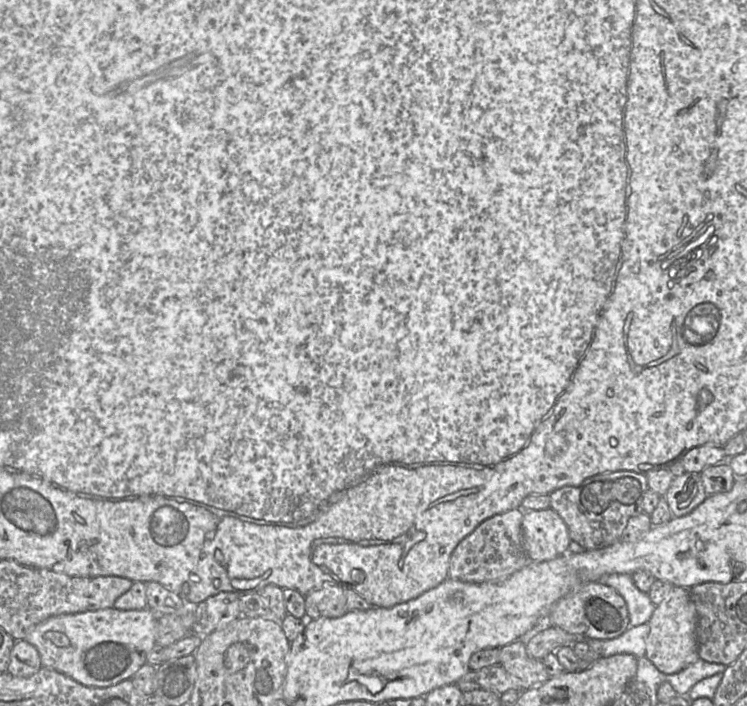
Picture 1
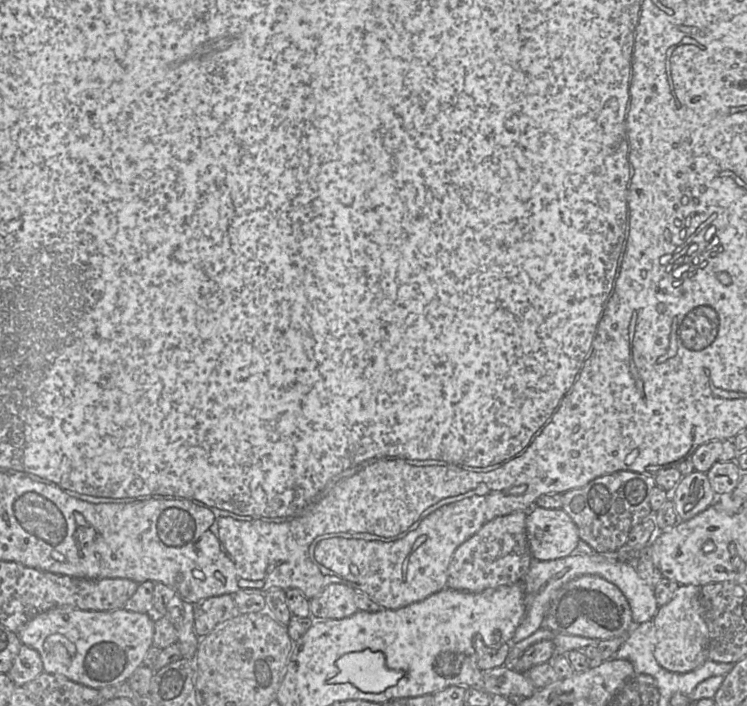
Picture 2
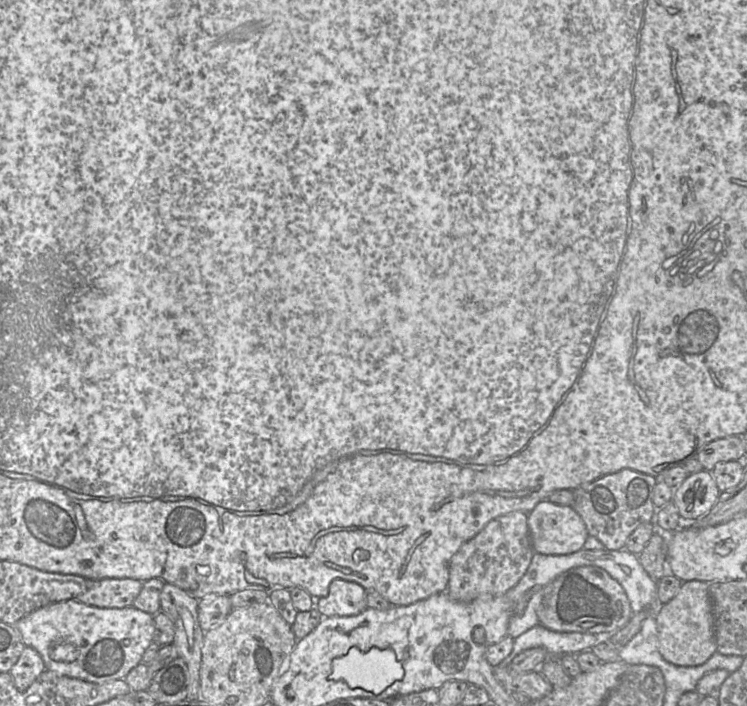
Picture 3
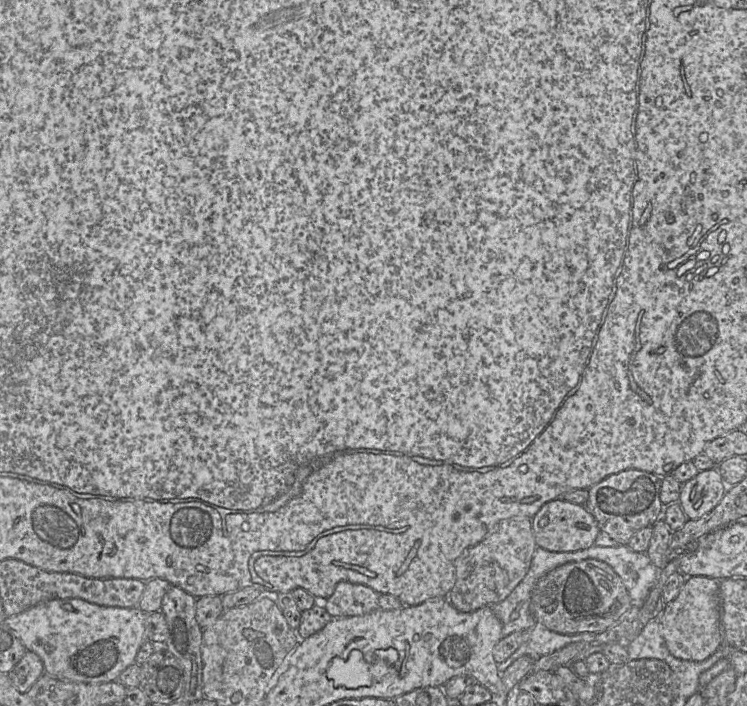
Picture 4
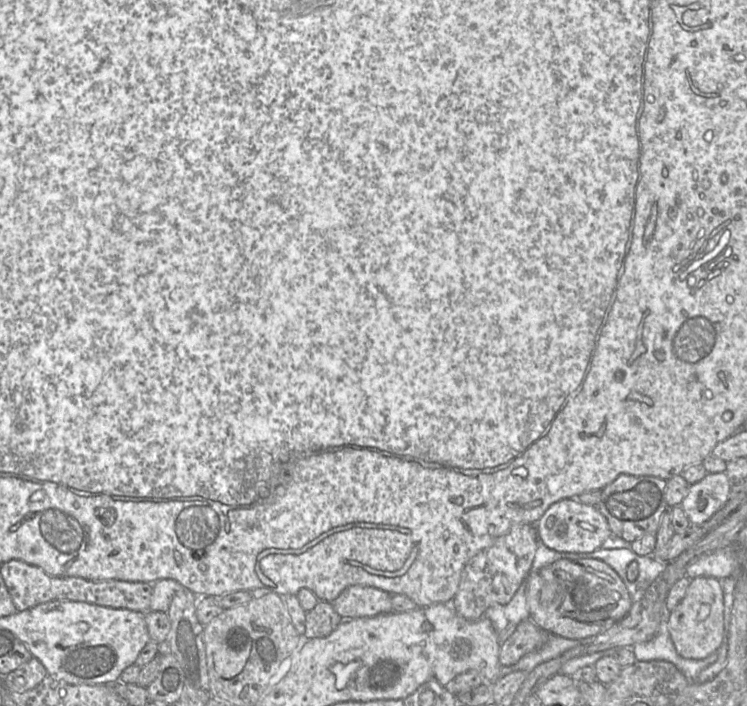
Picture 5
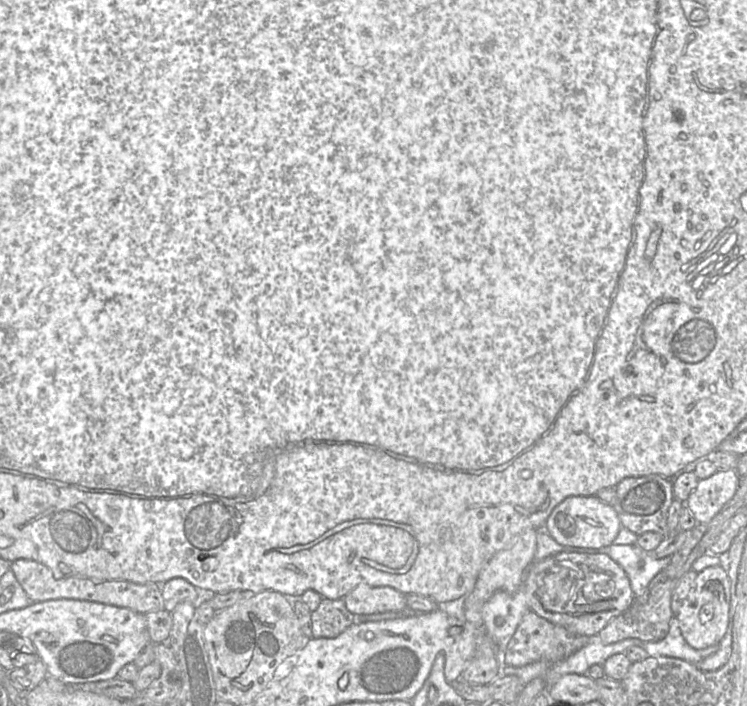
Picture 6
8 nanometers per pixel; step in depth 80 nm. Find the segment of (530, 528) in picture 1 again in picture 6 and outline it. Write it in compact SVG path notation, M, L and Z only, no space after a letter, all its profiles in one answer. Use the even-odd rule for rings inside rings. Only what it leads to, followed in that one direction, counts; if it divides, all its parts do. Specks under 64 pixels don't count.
M596 496L567 497L551 511L543 526L560 545L586 548L602 548L613 544L621 528L614 507Z

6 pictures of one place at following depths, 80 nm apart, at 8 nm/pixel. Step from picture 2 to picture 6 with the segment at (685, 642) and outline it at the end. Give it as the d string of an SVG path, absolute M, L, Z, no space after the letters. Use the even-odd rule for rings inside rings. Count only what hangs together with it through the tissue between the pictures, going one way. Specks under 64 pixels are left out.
M721 565L707 567L698 573L687 598L674 616L679 621L683 638L691 647L704 649L720 643L729 623L730 599L731 582Z

